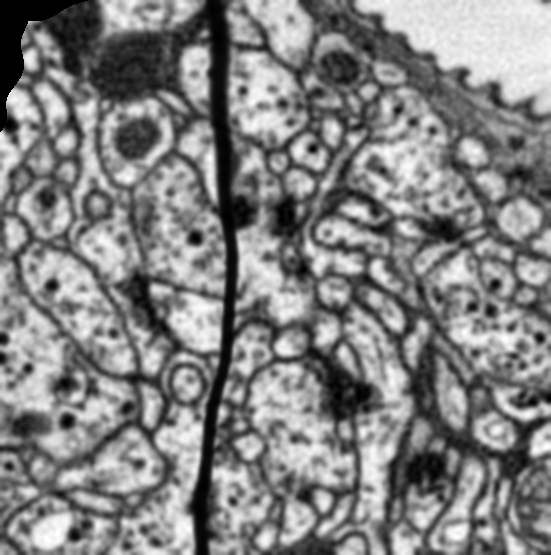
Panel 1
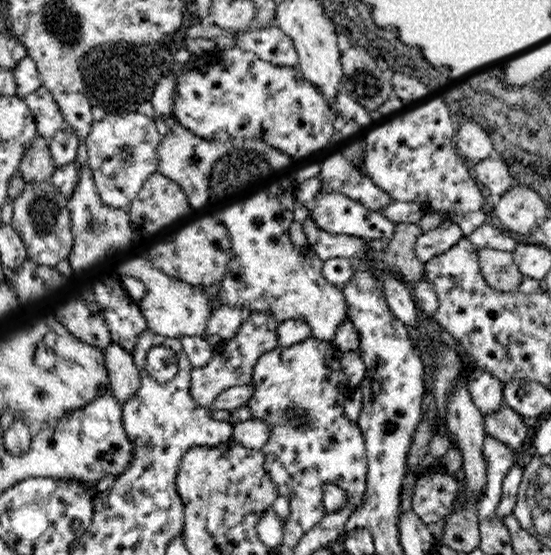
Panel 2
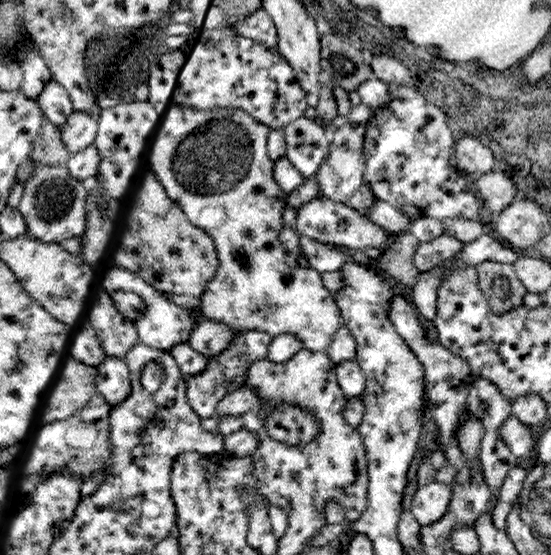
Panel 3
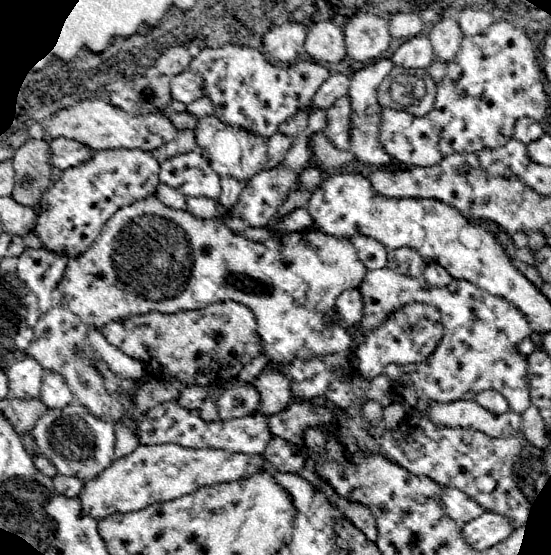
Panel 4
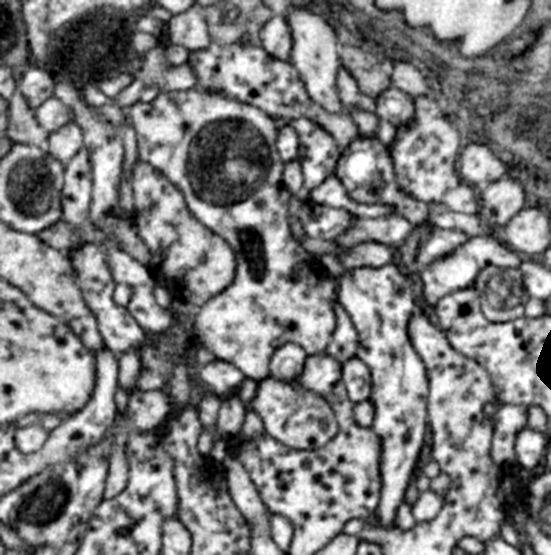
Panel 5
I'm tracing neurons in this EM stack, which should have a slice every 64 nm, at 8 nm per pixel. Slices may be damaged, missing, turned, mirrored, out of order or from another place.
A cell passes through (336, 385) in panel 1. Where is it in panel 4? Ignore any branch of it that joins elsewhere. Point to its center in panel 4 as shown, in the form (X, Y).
(477, 352)

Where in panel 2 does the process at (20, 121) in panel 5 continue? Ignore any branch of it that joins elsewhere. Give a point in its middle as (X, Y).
(37, 167)

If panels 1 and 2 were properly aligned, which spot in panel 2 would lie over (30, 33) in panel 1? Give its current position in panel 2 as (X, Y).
(29, 42)

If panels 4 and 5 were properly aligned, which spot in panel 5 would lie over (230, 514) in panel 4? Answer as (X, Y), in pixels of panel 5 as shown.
(50, 363)

